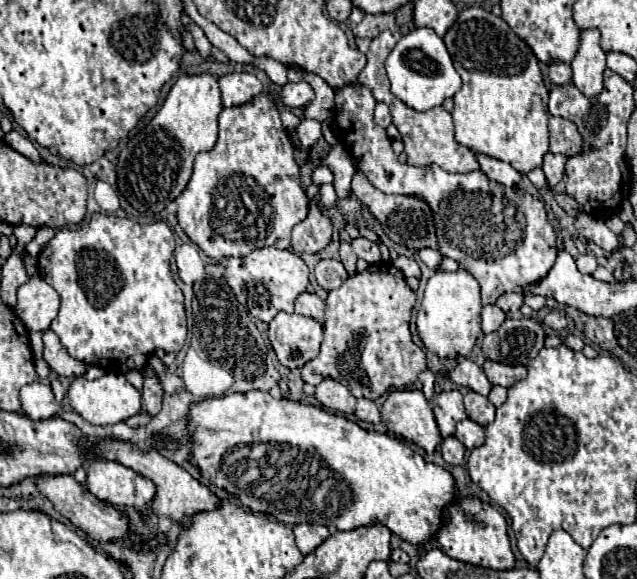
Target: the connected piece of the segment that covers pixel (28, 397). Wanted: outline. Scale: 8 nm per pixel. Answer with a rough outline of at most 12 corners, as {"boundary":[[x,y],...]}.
{"boundary":[[42,383],[20,389],[22,409],[30,419],[50,419],[60,405]]}

